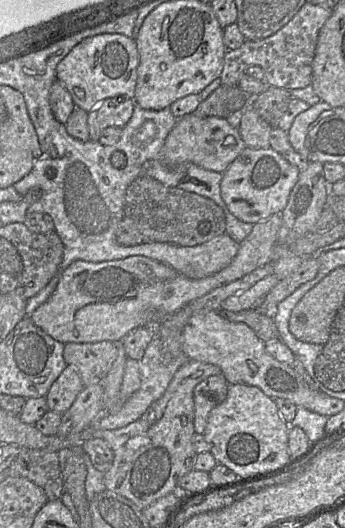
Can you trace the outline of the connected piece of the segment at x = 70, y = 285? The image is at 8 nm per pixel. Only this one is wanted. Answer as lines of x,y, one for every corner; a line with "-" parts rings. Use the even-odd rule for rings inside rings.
273,214
268,219
254,224
251,233
240,243
238,253
230,264
221,271
201,279
190,279
159,261
140,255
98,263
76,260
62,272
51,297
37,308
30,318
36,326
64,344
120,342
133,329
157,327
165,317
177,312
191,301
242,278
266,263
272,263
275,260
275,248
281,225
280,214

